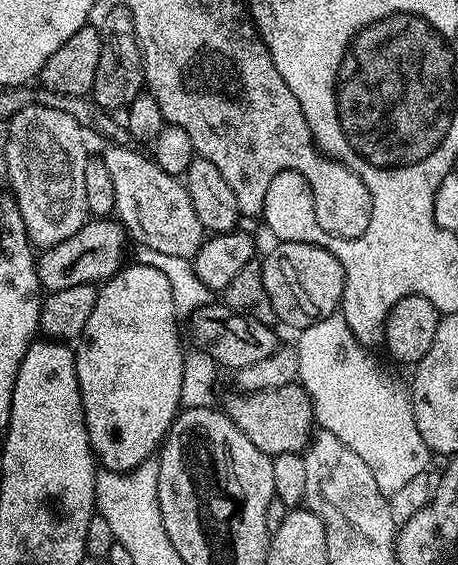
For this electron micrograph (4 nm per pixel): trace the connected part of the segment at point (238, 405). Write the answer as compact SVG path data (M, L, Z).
M299 383L263 389L257 393L235 391L222 404L223 412L228 418L258 447L258 451L274 458L283 453L303 454L314 432L314 418L312 415L312 400Z

